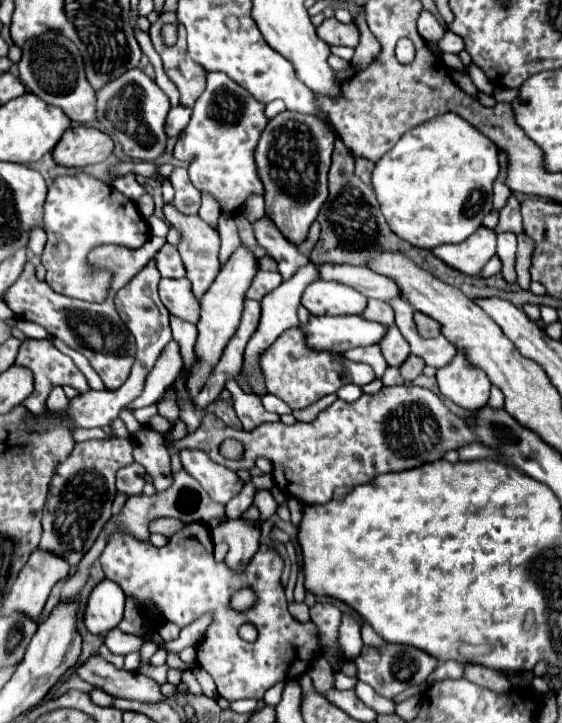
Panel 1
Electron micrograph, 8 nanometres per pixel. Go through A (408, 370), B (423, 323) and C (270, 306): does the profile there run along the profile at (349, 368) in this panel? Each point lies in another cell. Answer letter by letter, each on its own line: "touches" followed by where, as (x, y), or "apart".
A: apart
B: apart
C: touches (266, 349)

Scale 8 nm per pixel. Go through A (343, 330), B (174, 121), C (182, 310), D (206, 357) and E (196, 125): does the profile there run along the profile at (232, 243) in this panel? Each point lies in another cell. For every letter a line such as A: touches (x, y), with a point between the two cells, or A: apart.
A: apart
B: apart
C: apart
D: touches (231, 255)
E: touches (228, 212)

